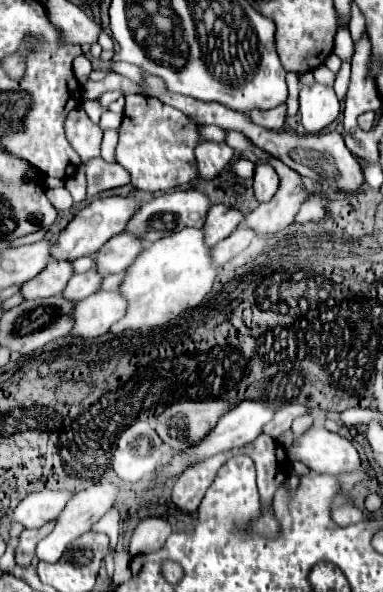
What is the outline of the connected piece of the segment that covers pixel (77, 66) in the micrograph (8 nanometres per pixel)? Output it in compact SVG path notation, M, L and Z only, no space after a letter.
M77 56L73 60L73 72L77 78L83 78L83 76L89 76L91 74L91 62L85 58L85 56Z

